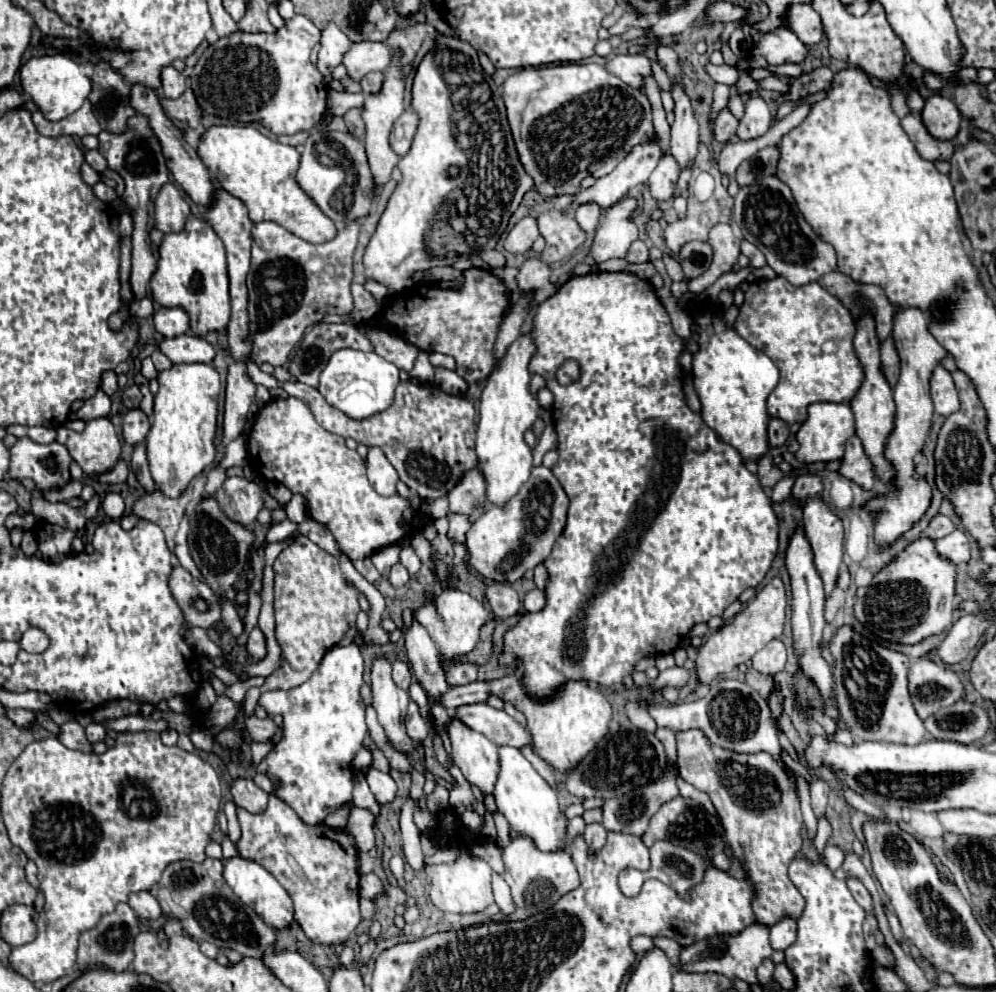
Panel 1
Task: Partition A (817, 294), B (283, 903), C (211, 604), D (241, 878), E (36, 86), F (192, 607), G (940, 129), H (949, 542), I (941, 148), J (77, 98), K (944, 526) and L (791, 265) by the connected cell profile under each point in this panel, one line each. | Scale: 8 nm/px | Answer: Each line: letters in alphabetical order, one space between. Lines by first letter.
A
B D
C F
E J
G
H
I
K
L

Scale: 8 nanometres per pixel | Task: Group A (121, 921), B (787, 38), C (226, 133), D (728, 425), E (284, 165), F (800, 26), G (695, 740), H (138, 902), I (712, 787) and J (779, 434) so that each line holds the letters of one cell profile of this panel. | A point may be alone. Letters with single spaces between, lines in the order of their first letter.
A
B
C E
D
F
G I
H
J

